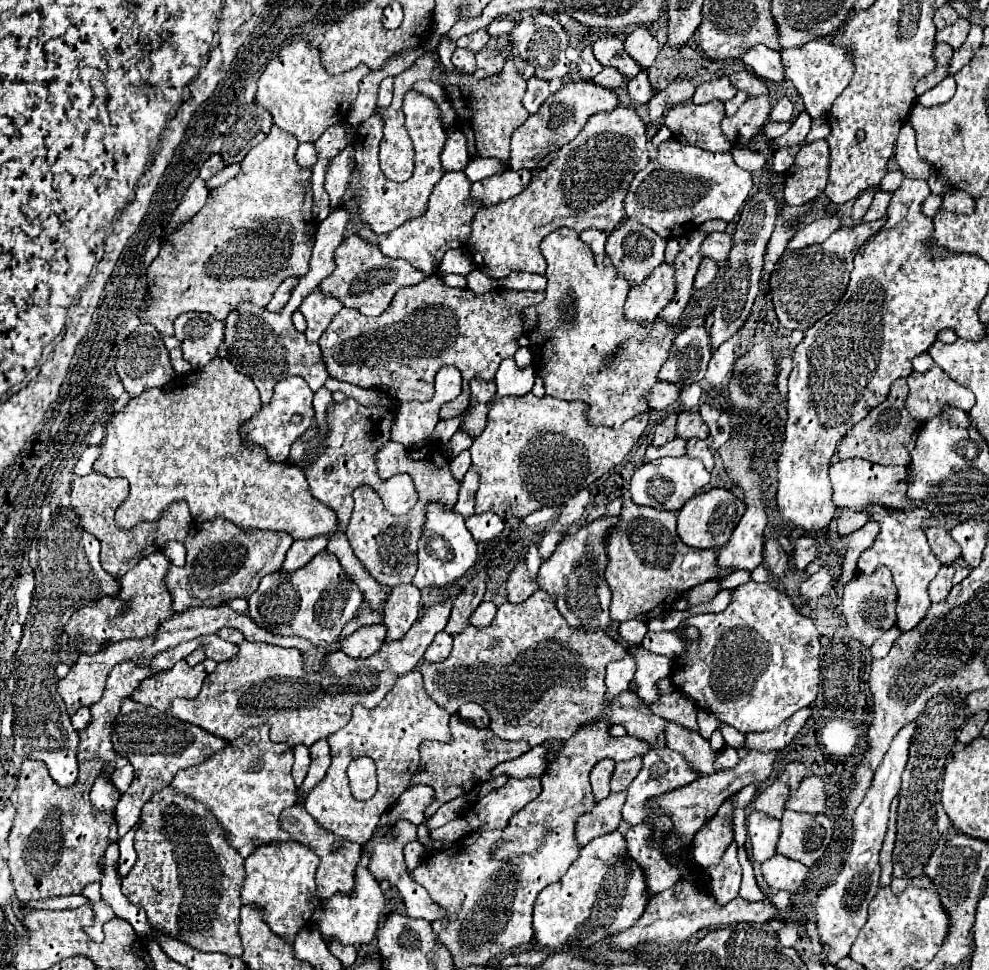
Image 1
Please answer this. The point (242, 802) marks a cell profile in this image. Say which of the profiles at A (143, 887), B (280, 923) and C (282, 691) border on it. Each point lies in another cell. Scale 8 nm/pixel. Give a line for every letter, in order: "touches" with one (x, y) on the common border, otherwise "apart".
A: touches (212, 815)
B: touches (267, 843)
C: touches (269, 735)

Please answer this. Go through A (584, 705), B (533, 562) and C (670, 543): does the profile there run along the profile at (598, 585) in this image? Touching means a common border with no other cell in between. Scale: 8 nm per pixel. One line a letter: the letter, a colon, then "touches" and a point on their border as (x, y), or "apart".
A: touches (581, 628)
B: touches (538, 570)
C: touches (608, 584)

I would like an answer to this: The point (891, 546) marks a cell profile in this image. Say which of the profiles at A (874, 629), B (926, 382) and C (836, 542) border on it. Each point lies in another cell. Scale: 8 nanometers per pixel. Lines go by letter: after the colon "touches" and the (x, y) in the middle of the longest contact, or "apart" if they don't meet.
A: touches (892, 581)
B: apart
C: touches (869, 545)

